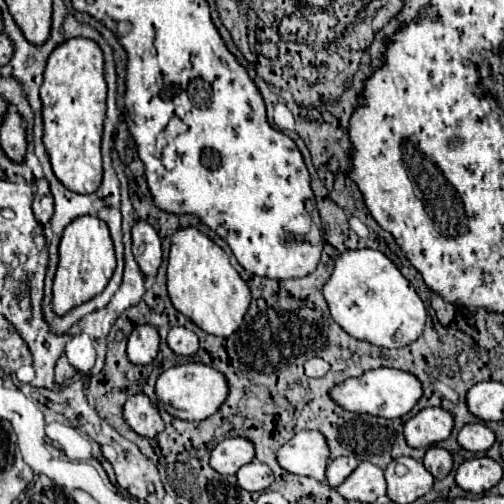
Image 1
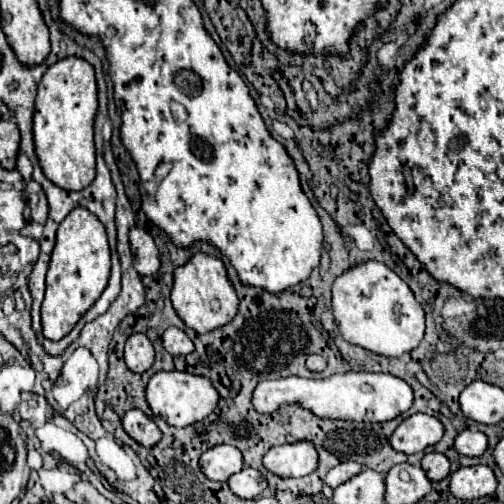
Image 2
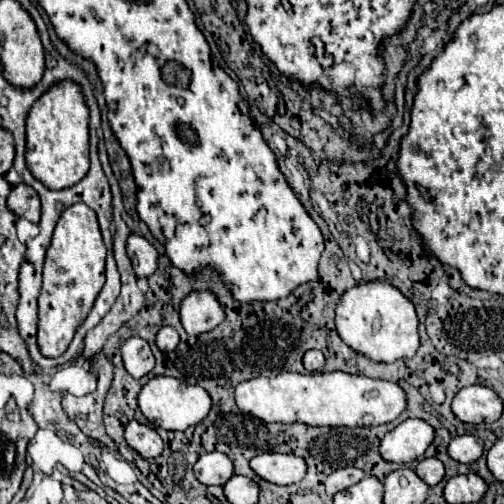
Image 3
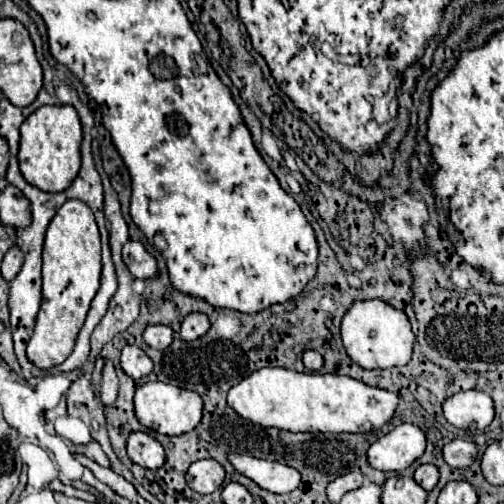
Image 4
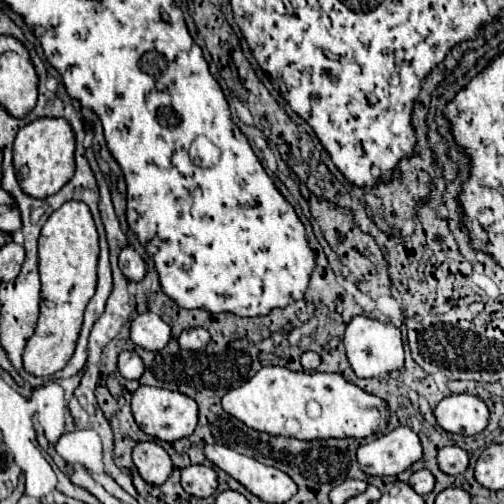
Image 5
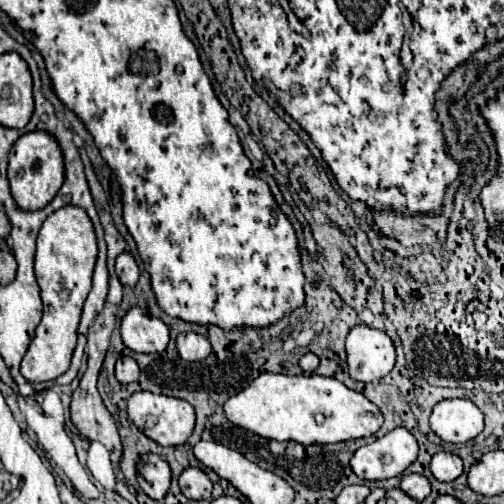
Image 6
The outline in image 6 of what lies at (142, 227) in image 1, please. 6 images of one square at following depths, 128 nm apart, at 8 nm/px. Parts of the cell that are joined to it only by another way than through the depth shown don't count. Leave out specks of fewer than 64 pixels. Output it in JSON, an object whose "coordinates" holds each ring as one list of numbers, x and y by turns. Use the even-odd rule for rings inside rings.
{"coordinates":[[122,252,116,258,116,274,118,274,118,278,120,278,120,282,124,286,136,286,138,278,140,278,140,268,138,268,138,264,136,264,132,254]]}

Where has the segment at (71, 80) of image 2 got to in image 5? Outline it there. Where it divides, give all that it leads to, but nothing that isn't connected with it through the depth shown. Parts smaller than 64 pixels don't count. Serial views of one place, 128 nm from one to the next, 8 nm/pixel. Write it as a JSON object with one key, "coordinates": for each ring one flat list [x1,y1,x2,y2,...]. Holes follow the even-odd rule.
{"coordinates":[[42,116,40,120,32,120,24,128,20,128,14,140,14,168,22,190,34,198,46,198,68,184,76,170,74,144,74,130,64,118]]}

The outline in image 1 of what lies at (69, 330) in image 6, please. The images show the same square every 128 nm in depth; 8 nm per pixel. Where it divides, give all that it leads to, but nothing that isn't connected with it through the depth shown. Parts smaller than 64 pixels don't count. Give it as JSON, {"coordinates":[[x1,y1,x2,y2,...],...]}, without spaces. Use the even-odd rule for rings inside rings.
{"coordinates":[[80,216,74,222,70,222,64,228,62,242,60,242,60,264,52,288,54,310,58,314,64,314,70,308,78,306,80,302,86,302,96,294,100,294,106,288,108,280,112,278,114,268,116,268,114,244,106,222,102,222,96,216]]}

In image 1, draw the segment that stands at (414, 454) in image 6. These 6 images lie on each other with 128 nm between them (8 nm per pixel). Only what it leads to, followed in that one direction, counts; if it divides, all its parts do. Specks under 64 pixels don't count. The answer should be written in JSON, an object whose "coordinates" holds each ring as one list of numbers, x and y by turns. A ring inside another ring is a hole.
{"coordinates":[[424,408,404,426,406,442,412,448,430,448,450,436,454,428,452,412,444,408]]}

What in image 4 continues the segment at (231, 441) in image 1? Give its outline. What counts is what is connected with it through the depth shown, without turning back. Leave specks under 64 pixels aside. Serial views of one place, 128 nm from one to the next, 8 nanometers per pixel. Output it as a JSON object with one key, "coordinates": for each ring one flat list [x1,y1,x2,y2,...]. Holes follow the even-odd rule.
{"coordinates":[[212,458,194,462,186,472,188,486,200,494,212,494,222,486,224,478,226,478,224,466]]}

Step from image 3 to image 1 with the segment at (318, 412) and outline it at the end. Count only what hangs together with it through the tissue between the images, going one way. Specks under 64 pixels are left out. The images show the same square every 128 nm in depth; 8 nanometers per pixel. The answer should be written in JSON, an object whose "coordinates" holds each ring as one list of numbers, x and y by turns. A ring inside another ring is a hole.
{"coordinates":[[376,368,370,370,358,378,348,378,344,384,334,386,332,398,346,410,350,412,366,412,374,416,384,416,384,418,400,418,408,414,416,402,422,398,424,390,420,380,404,370,394,370,394,368]]}

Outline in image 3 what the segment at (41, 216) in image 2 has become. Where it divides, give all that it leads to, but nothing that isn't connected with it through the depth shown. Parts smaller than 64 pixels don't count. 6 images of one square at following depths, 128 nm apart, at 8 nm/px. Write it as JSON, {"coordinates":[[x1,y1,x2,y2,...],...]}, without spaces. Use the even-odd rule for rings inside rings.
{"coordinates":[[18,184,12,188,8,196,8,208,34,224,40,222,40,196,38,192,28,184]]}

